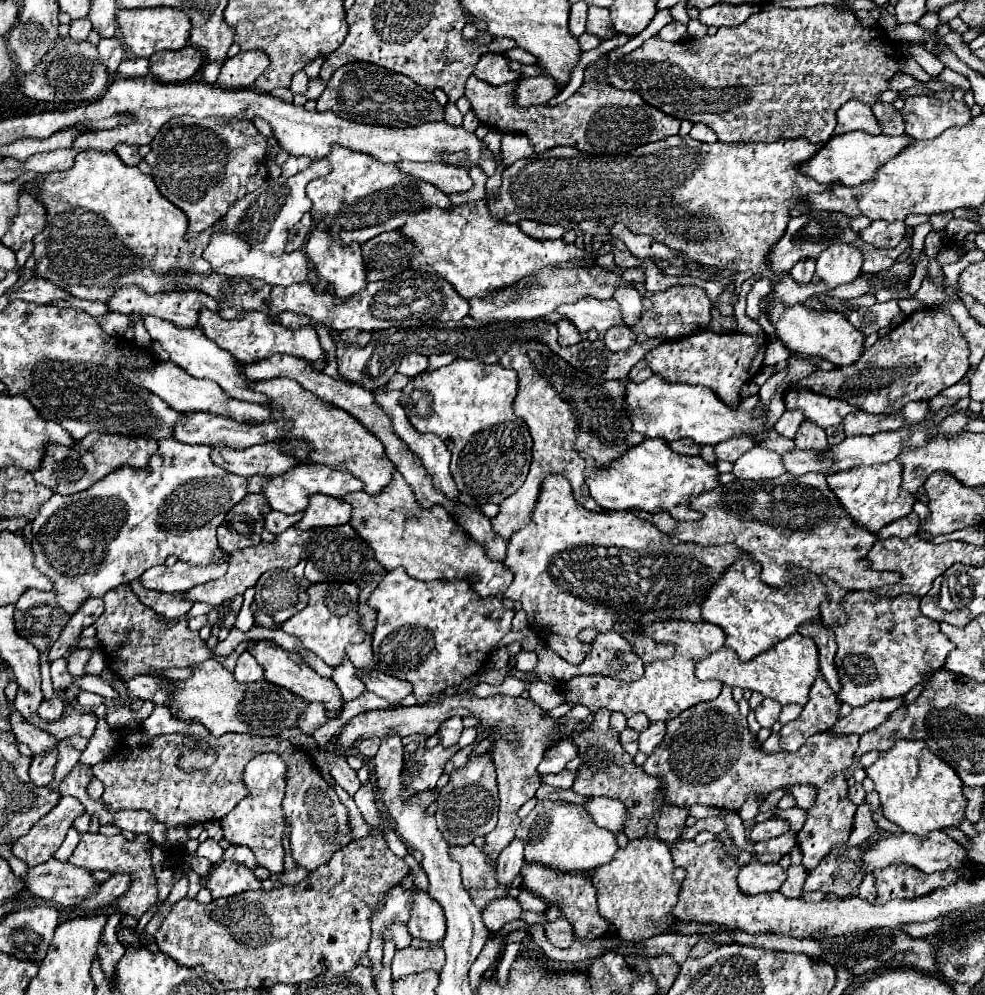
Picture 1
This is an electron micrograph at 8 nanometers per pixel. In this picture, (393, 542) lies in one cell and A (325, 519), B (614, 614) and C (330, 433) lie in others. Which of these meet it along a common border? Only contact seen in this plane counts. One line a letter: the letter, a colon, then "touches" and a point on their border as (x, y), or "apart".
A: touches (350, 508)
B: touches (511, 573)
C: touches (382, 489)

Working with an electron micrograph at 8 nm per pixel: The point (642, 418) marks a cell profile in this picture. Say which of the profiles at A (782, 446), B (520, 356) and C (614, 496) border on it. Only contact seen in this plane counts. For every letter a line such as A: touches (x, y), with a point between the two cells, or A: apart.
A: touches (764, 438)
B: touches (626, 415)
C: touches (657, 437)

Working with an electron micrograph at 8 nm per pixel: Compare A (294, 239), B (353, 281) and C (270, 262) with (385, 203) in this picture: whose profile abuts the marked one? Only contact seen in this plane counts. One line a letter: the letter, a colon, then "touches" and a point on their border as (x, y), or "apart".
A: touches (311, 219)
B: touches (334, 235)
C: touches (311, 180)

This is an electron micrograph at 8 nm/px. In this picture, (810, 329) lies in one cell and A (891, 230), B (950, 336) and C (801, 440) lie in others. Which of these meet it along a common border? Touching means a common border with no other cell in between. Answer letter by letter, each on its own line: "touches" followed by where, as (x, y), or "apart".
A: apart
B: touches (851, 363)
C: apart

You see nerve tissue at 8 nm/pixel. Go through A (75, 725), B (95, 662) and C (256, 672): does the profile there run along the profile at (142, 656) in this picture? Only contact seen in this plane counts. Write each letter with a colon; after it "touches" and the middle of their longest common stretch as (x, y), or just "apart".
A: apart
B: touches (105, 658)
C: touches (237, 659)

